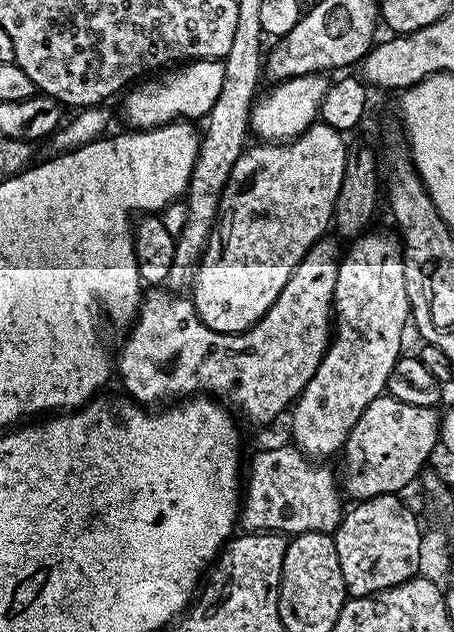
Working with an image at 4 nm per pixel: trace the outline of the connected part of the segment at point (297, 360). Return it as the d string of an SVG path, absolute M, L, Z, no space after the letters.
M323 235L306 252L304 259L300 259L288 283L284 283L284 291L280 291L276 303L272 303L272 307L268 307L265 315L246 333L212 331L212 327L198 318L198 312L194 310L193 300L189 296L175 295L165 287L147 288L138 307L138 315L129 326L130 334L127 335L126 342L119 347L118 353L116 349L116 377L122 380L123 387L138 403L166 403L183 395L213 395L227 406L235 410L238 408L254 425L272 424L298 400L308 379L316 375L316 367L320 367L330 345L334 292L340 260L337 243L339 244L333 236Z

